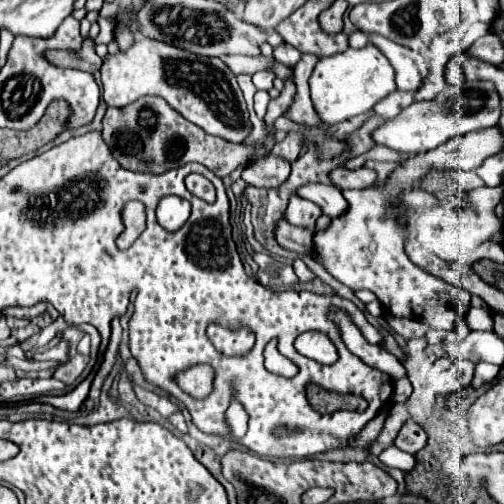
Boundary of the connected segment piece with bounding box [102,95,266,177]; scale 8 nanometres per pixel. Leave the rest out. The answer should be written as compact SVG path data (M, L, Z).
M146 95L142 99L136 99L126 107L108 107L102 127L104 127L102 129L104 143L110 147L114 159L124 169L132 169L132 171L162 173L194 161L206 165L218 177L226 177L238 165L266 155L266 151L260 145L252 149L246 147L244 143L236 145L222 137L206 135L202 127L194 127L194 123L182 119L178 111L174 111L164 99L158 99L156 95Z

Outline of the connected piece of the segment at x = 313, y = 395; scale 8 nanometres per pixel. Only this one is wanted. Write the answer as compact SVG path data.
M308 387L308 399L310 405L318 411L324 413L334 413L338 409L348 409L348 411L364 411L366 409L366 401L362 397L354 397L354 395L340 395L340 393L332 393L326 391L322 387Z

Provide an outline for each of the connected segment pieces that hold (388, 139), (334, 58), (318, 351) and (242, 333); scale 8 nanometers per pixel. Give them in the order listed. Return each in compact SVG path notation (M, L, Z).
M474 81L466 83L464 87L448 85L446 91L442 91L432 101L420 101L412 103L410 107L404 107L400 115L376 127L370 137L376 145L384 145L402 155L416 155L422 151L430 151L456 135L466 135L472 131L494 127L498 123L498 117L500 117L500 99L492 83Z
M366 45L362 49L346 49L342 53L322 57L310 77L310 95L314 109L324 125L336 125L354 115L370 111L382 97L396 89L394 69L388 59L374 47Z
M306 331L296 339L296 349L310 357L316 359L320 363L334 363L338 359L338 351L334 347L334 343L330 341L330 337L322 331Z
M210 325L206 330L212 345L224 355L246 355L254 347L254 333L248 329L226 331L220 325Z

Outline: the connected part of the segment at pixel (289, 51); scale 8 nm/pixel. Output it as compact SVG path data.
M289 44L274 48L273 55L278 62L289 68L293 68L301 58L301 53Z

